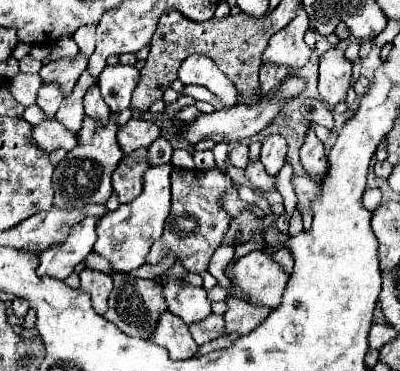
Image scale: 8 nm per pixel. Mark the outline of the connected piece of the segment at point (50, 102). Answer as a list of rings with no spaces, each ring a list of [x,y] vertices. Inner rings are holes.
[[[43,84],[39,88],[35,104],[45,112],[47,118],[53,118],[57,108],[59,108],[59,104],[61,104],[61,100],[63,100],[63,96],[61,96],[61,90],[59,90],[57,84]]]

